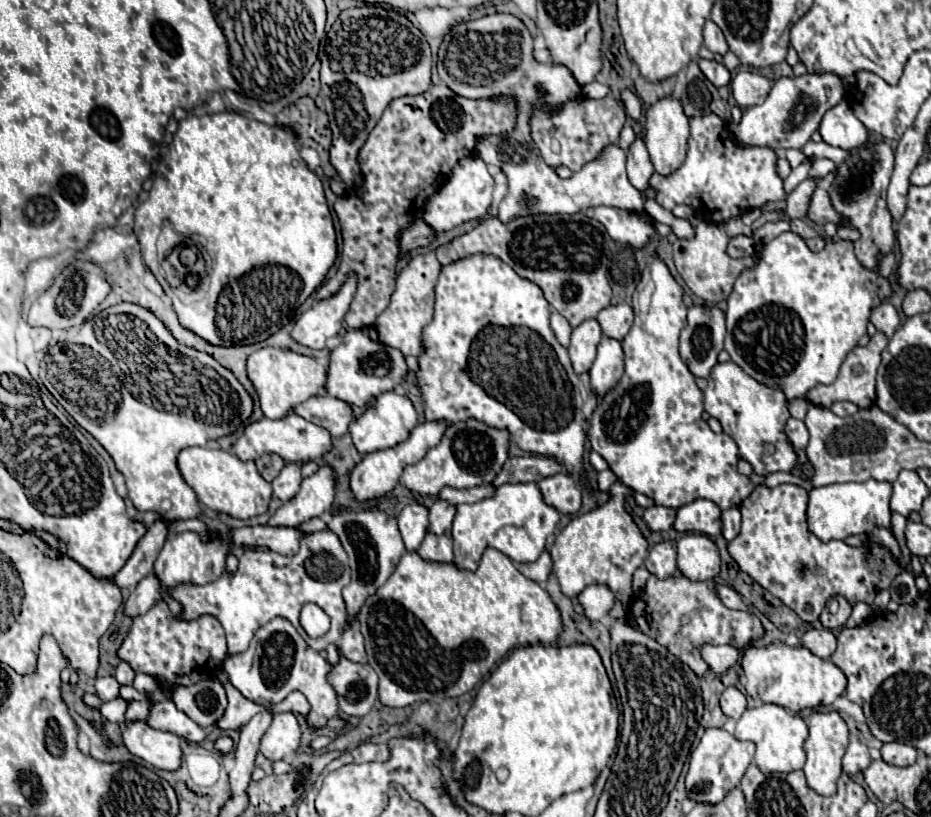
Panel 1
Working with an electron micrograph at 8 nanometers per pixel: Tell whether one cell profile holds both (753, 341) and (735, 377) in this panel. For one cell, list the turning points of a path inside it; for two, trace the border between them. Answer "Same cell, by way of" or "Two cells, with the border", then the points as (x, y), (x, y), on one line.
Two cells, with the border (731, 360), (736, 365), (740, 365), (750, 377), (754, 377), (761, 384), (782, 389), (789, 402)

